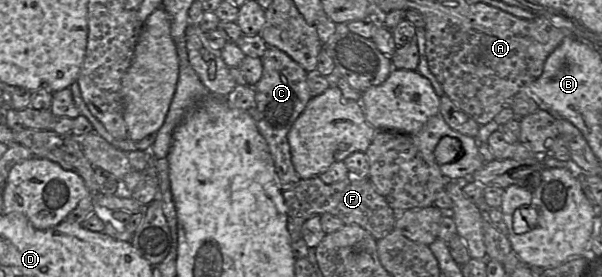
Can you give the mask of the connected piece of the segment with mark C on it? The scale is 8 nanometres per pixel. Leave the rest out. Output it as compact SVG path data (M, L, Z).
M268 47L261 60L262 76L254 86L251 86L254 87L256 94L256 108L253 118L258 131L268 144L277 180L283 192L294 188L301 179L291 161L287 135L294 121L312 98L307 82L308 72L288 54L275 47Z

